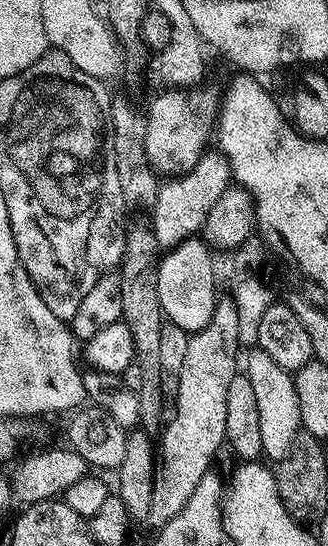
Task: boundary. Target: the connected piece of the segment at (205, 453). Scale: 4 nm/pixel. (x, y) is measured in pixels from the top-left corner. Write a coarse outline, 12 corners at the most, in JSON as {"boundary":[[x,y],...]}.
{"boundary":[[238,307],[188,338],[147,524],[163,529],[225,444]]}

